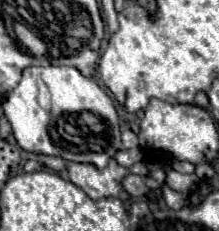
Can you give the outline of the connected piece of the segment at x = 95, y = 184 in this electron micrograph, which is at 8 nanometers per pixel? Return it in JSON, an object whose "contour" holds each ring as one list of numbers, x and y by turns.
{"contour":[[110,159,106,169,96,169,94,165,84,163,70,163,68,175,74,185,78,185,90,199,98,201,104,197,118,197,122,201,128,201,130,195,122,191,122,179,130,171,122,165,118,165,114,159]]}

